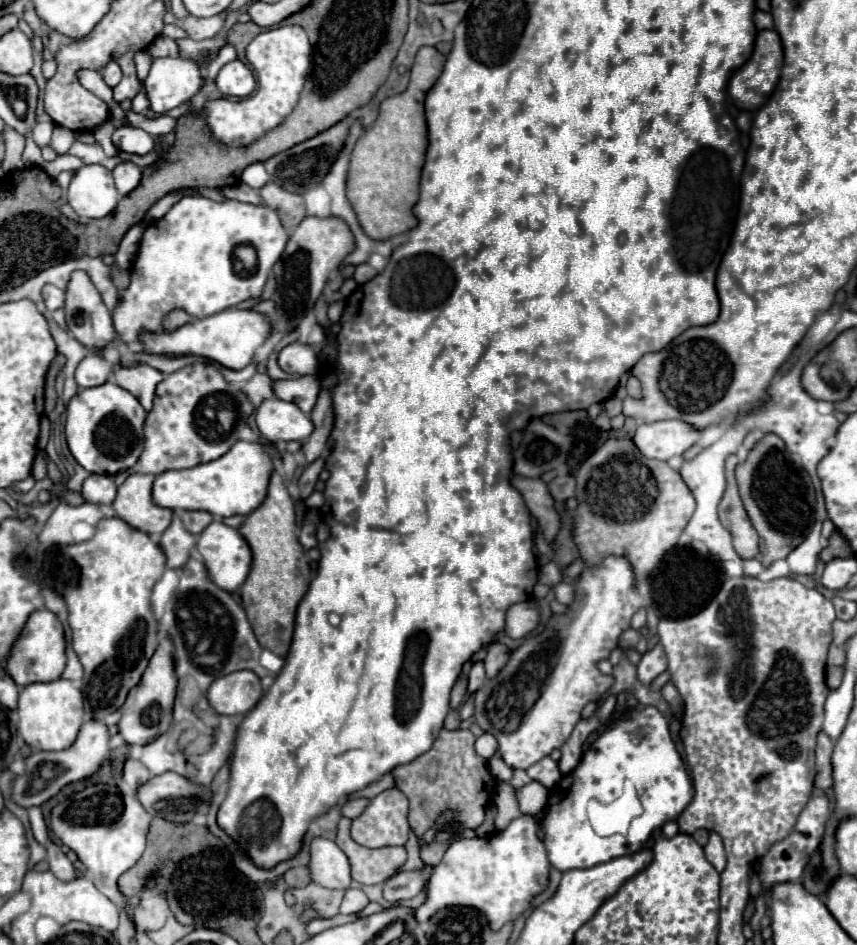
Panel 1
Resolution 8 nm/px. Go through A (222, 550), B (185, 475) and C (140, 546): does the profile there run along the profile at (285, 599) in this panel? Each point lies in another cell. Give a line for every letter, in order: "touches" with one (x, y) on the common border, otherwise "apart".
A: touches (251, 552)
B: touches (266, 494)
C: apart

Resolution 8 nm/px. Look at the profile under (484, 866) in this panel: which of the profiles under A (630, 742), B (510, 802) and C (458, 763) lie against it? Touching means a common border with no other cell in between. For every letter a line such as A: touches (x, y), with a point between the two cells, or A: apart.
A: touches (546, 854)
B: touches (508, 824)
C: touches (443, 853)

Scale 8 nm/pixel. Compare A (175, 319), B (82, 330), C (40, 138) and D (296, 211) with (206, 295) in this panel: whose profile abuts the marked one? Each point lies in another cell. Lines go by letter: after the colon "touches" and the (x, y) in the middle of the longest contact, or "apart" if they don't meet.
A: touches (176, 310)
B: touches (113, 323)
C: apart
D: touches (278, 216)

